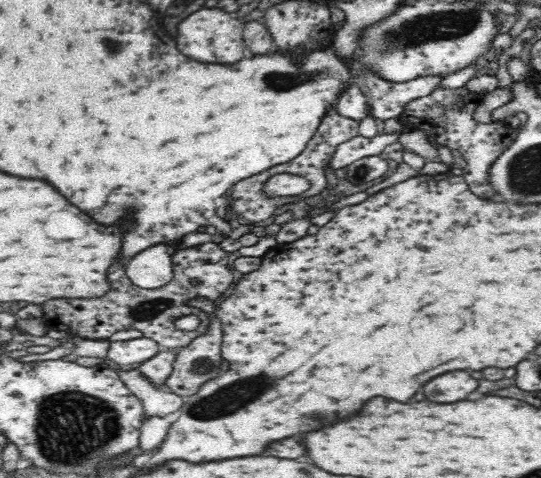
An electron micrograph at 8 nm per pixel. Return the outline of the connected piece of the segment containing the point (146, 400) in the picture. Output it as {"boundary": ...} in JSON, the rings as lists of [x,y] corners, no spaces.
{"boundary":[[[124,370],[118,373],[123,383],[138,397],[144,407],[144,415],[167,415],[179,413],[185,396],[177,395],[167,389],[155,388],[145,376],[137,370]]]}

